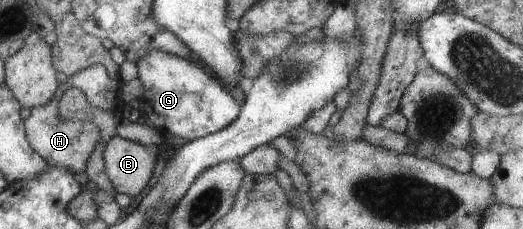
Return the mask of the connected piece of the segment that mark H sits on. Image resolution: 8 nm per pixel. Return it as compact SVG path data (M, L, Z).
M57 99L34 107L24 120L26 140L46 161L69 169L72 174L84 171L86 159L95 147L100 131L92 122L85 120L61 121L57 111Z

